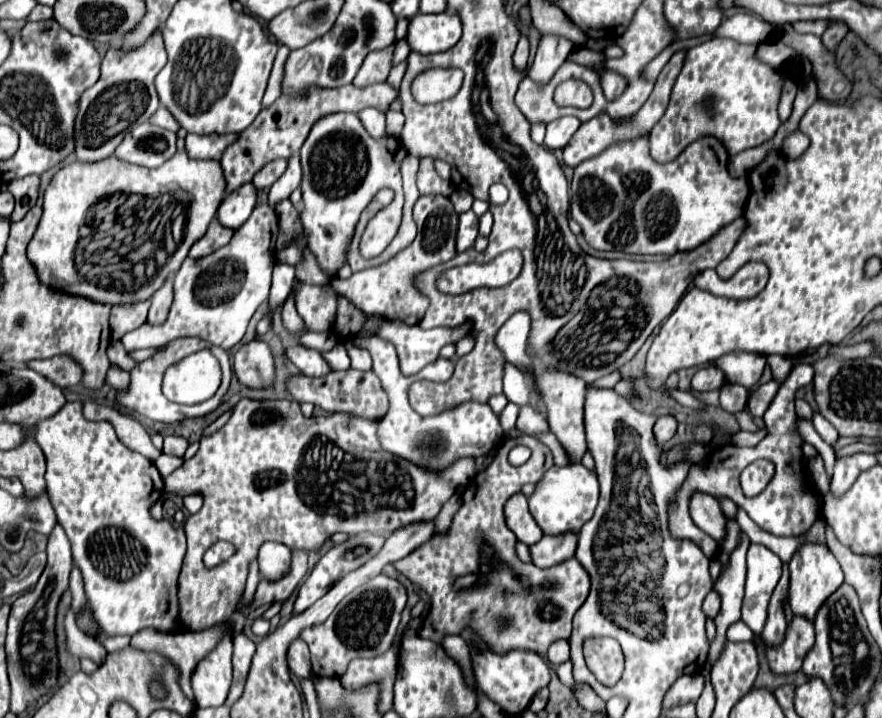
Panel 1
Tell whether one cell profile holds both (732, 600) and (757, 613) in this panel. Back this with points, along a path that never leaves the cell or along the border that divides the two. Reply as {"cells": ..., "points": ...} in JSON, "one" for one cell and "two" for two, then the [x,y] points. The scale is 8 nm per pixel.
{"cells":"two","points":[[741,620],[741,609],[743,599],[745,596],[745,583],[747,576],[746,554],[750,544]]}

